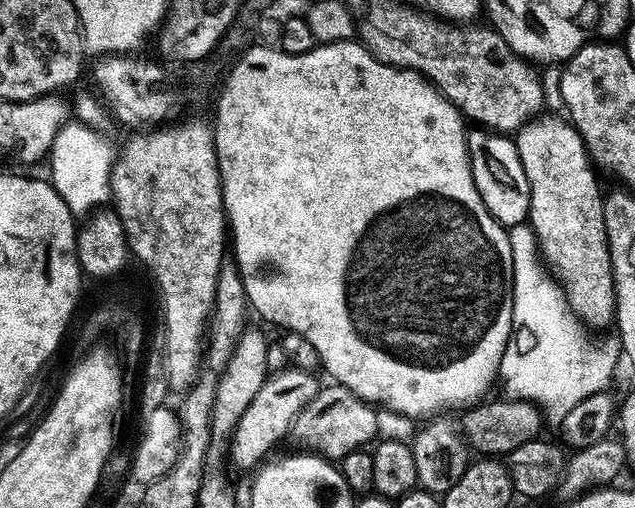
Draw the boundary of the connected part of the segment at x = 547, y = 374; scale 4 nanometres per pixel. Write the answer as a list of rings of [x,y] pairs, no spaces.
[[[529,224],[512,226],[508,233],[514,265],[514,300],[519,311],[528,309],[531,302],[534,315],[530,322],[515,321],[513,337],[526,338],[526,342],[512,340],[504,348],[498,369],[500,386],[502,382],[507,399],[533,402],[549,421],[551,418],[554,424],[561,424],[580,400],[588,400],[588,396],[603,393],[609,387],[606,385],[614,374],[614,358],[602,350],[594,350],[586,335],[587,327],[566,303],[557,281],[544,271],[533,228]]]

